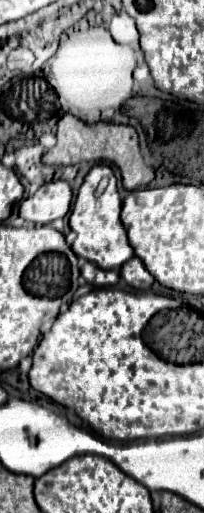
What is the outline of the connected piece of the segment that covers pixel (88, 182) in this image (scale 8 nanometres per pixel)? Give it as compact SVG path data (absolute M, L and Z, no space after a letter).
M96 164L86 174L70 214L70 228L76 232L76 240L72 244L76 256L90 260L104 270L118 270L126 260L134 256L126 238L126 230L120 222L120 204L122 200L116 188L116 176L112 168L106 164Z

